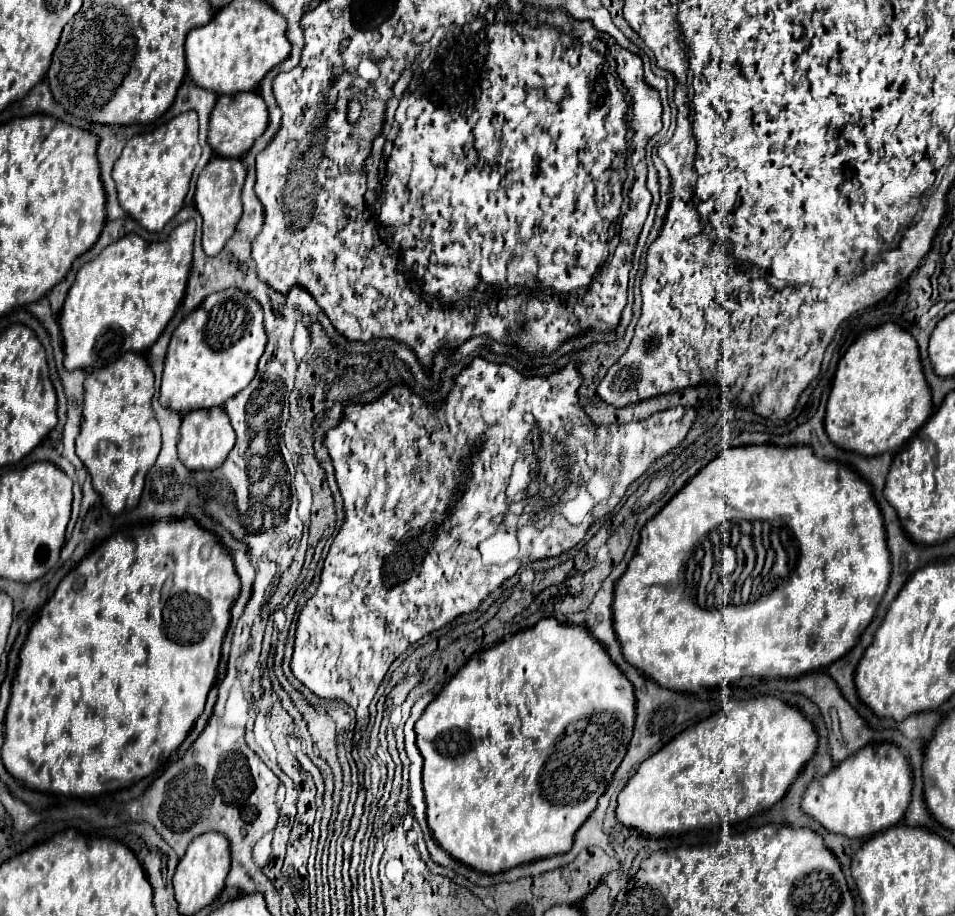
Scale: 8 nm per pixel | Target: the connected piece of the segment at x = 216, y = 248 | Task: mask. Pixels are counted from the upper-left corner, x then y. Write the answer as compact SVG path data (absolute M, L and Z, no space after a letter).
M211 157L207 167L197 179L195 207L203 217L203 249L207 255L217 255L225 243L233 237L237 223L241 219L241 189L245 181L245 165L241 159Z

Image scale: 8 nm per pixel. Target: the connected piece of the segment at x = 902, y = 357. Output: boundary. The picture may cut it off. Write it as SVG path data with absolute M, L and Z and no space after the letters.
M885 323L861 335L841 357L827 403L825 431L837 447L873 457L901 451L931 413L931 387L923 373L917 341L897 323Z

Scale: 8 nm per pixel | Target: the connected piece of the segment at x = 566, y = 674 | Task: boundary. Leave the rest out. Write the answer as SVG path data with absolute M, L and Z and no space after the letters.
M547 617L541 619L537 625L515 633L507 641L501 641L485 651L475 653L457 671L457 675L441 689L441 693L427 705L425 713L415 725L417 747L425 759L423 791L427 803L427 823L433 831L433 837L451 857L457 857L457 861L461 861L463 865L491 875L513 869L529 861L569 851L577 829L585 823L585 817L593 813L593 809L597 807L597 799L605 793L615 769L623 761L633 735L633 725L635 725L633 685L625 677L625 673L621 673L621 669L617 669L617 665L609 661L605 647L595 637L589 637L589 629L585 629L585 625L563 625L555 617Z

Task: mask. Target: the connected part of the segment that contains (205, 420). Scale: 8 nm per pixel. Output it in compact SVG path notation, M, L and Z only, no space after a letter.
M221 407L197 409L197 411L191 411L183 417L177 449L179 449L179 461L187 469L191 469L191 471L201 471L201 469L209 471L209 469L219 467L227 459L233 445L235 445L235 431L229 423L227 413Z

